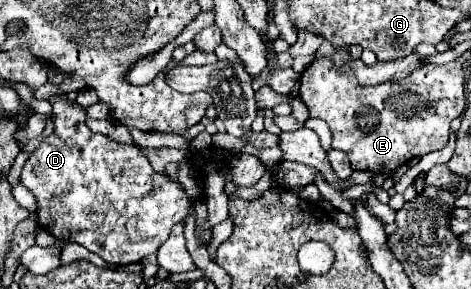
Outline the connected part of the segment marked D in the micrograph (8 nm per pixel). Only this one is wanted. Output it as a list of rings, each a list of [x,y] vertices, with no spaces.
[[[48,82],[34,96],[38,100],[46,98],[54,106],[54,132],[48,138],[44,138],[44,142],[32,152],[20,174],[20,184],[24,184],[36,198],[38,208],[32,214],[36,216],[40,228],[60,242],[68,242],[72,234],[72,242],[98,254],[108,264],[140,262],[144,256],[156,254],[158,246],[166,242],[170,226],[174,226],[174,222],[186,220],[192,206],[188,194],[176,182],[158,174],[138,144],[120,144],[110,136],[92,132],[84,124],[84,108],[72,104],[66,96],[60,96],[58,86]]]

